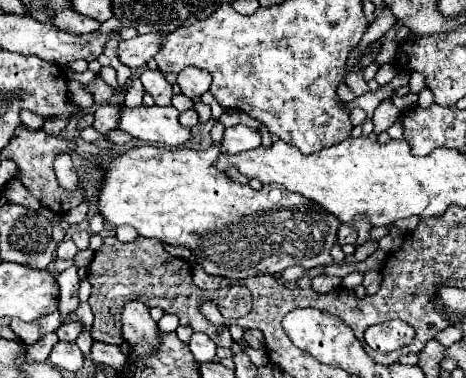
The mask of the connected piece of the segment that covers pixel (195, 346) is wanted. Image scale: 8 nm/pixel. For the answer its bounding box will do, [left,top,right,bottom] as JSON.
[188,332,216,362]

